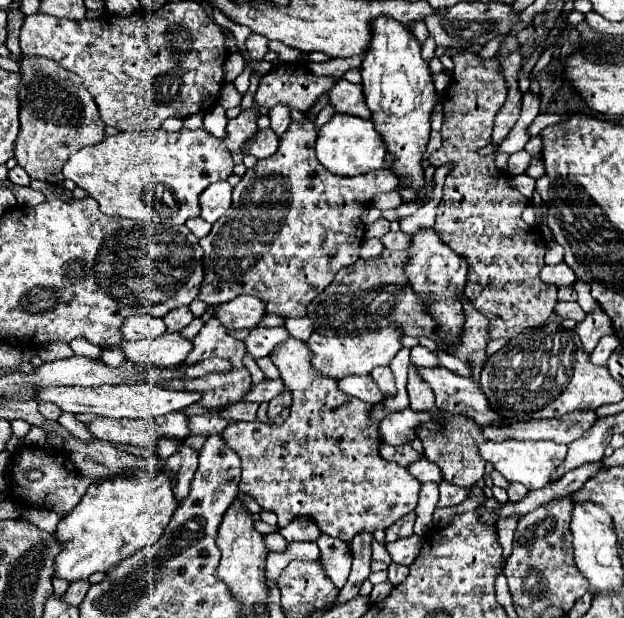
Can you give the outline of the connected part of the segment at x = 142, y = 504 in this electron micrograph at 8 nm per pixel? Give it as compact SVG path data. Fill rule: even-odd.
M137 470L133 476L115 476L93 482L79 504L57 524L55 540L61 544L61 550L55 558L53 576L71 584L87 580L95 572L111 572L121 560L155 544L177 506L171 478L165 472L155 476L145 470Z

